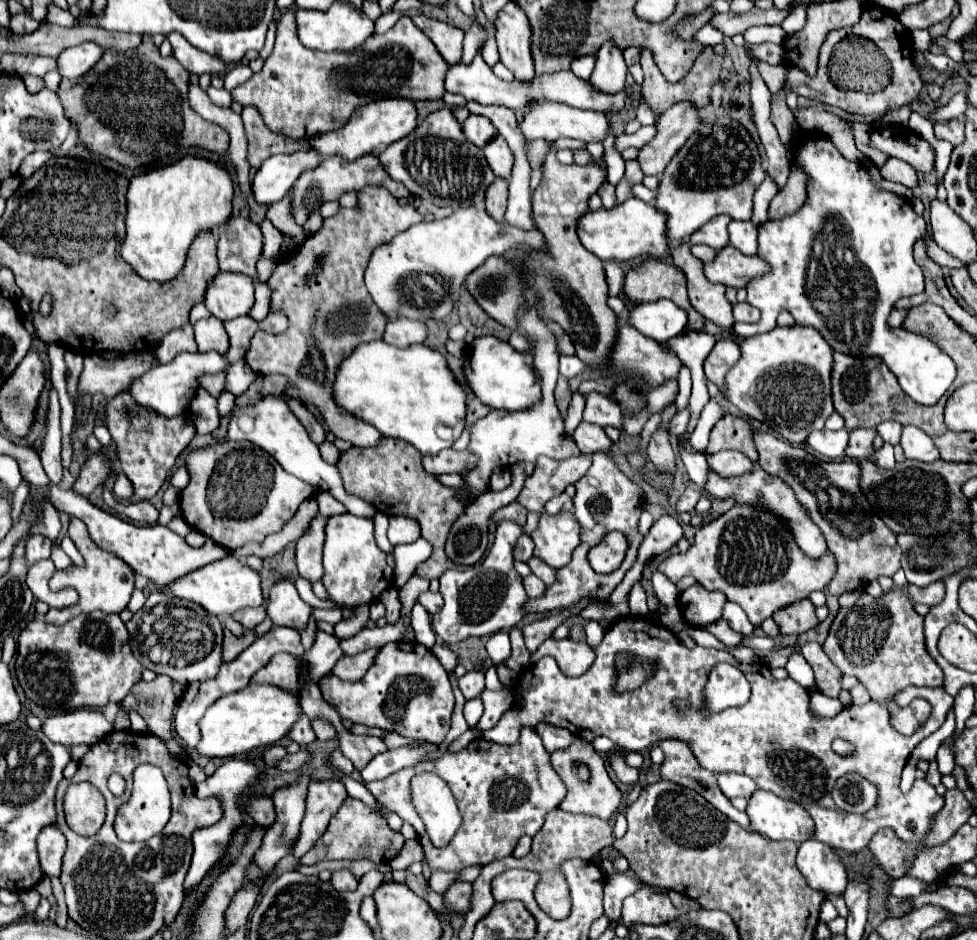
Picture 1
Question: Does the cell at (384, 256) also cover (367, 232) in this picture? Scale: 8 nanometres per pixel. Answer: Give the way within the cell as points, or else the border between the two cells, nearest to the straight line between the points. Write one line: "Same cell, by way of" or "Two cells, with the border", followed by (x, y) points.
Two cells, with the border (384, 311), (381, 311), (381, 308), (375, 303), (365, 283), (365, 271), (368, 267), (368, 262), (376, 248), (389, 244), (397, 235), (425, 219)

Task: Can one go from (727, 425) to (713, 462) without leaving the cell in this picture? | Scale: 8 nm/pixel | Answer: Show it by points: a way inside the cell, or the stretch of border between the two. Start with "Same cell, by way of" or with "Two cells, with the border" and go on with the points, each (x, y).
Two cells, with the border (705, 453), (713, 454), (722, 450), (733, 450), (742, 452), (752, 462), (756, 463)

